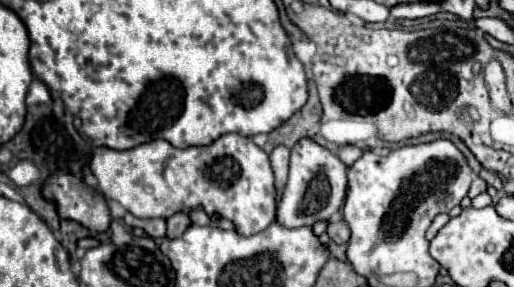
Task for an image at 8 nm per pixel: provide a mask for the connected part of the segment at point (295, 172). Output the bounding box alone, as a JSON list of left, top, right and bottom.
[277,137,347,229]

